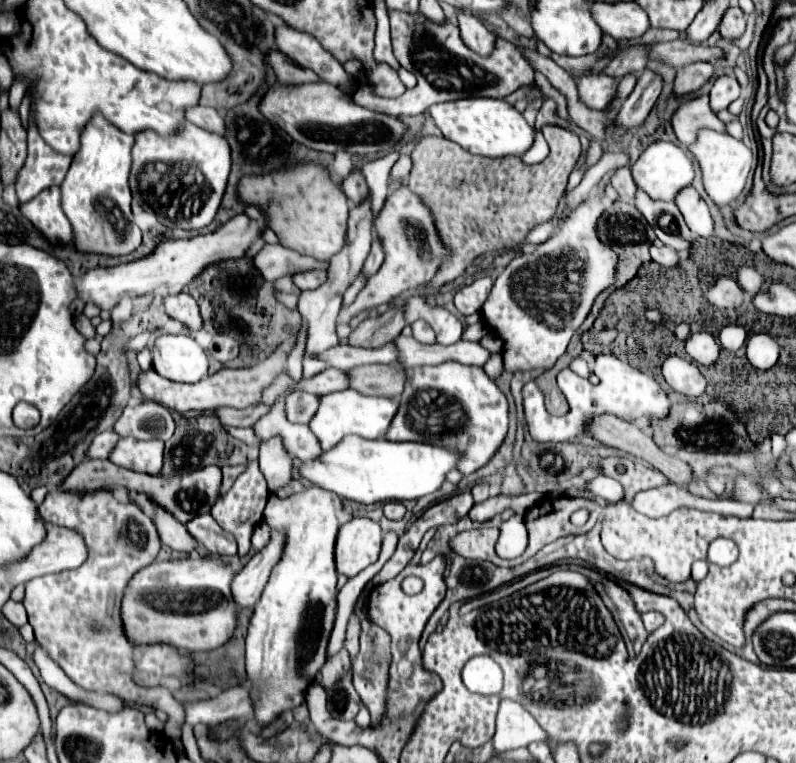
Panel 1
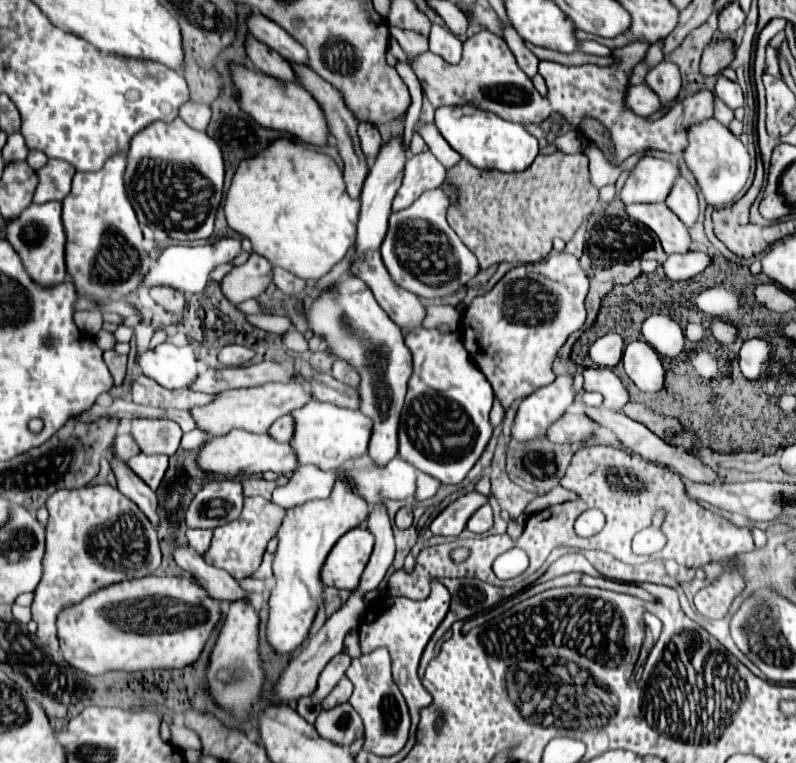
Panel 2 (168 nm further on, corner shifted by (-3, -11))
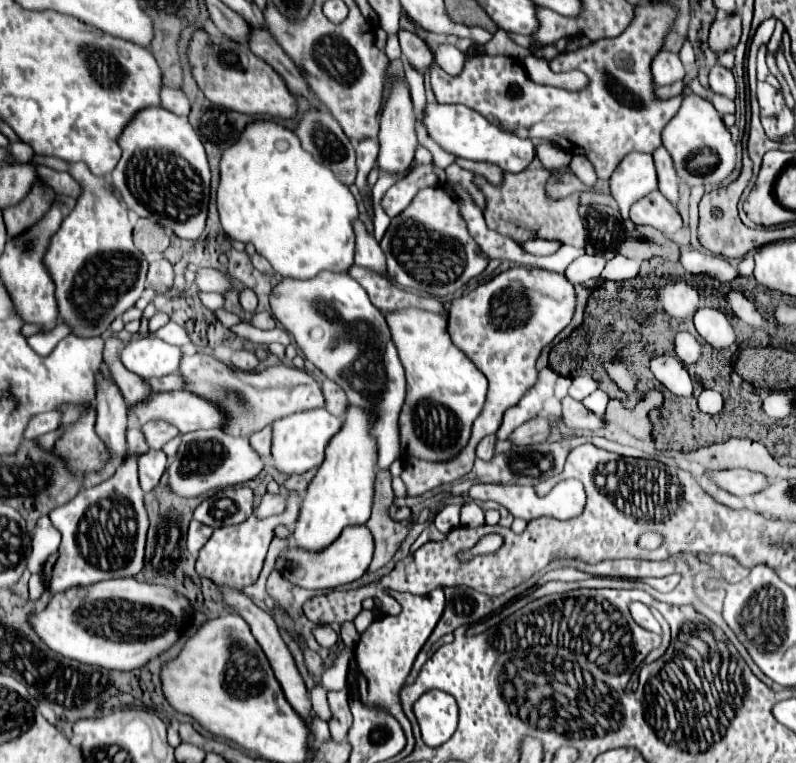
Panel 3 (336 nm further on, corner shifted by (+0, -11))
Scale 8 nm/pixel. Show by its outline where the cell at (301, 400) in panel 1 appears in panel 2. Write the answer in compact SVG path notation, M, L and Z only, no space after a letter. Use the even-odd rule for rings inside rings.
M283 415L281 419L277 419L271 427L269 427L269 435L283 443L283 441L289 441L291 435L293 435L293 419L289 419L289 415Z

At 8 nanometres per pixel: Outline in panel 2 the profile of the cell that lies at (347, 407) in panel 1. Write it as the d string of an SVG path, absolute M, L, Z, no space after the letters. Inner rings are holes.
M309 401L301 409L291 411L291 417L295 421L295 431L291 437L291 447L297 455L299 465L315 465L321 471L333 471L351 461L353 457L359 457L367 451L369 435L371 435L371 423L361 415L361 411L355 409L341 409L333 407L329 403L317 403Z

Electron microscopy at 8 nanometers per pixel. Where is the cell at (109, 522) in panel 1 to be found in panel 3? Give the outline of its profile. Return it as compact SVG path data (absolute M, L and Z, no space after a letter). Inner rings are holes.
M136 457L128 459L116 473L92 489L82 489L70 503L50 513L52 525L60 531L60 549L44 563L44 585L50 595L68 591L78 585L92 585L102 579L126 575L126 561L134 561L134 577L144 567L144 545L148 531L148 515L144 495L138 485ZM122 561L122 563L120 563ZM124 567L124 569L122 569Z

